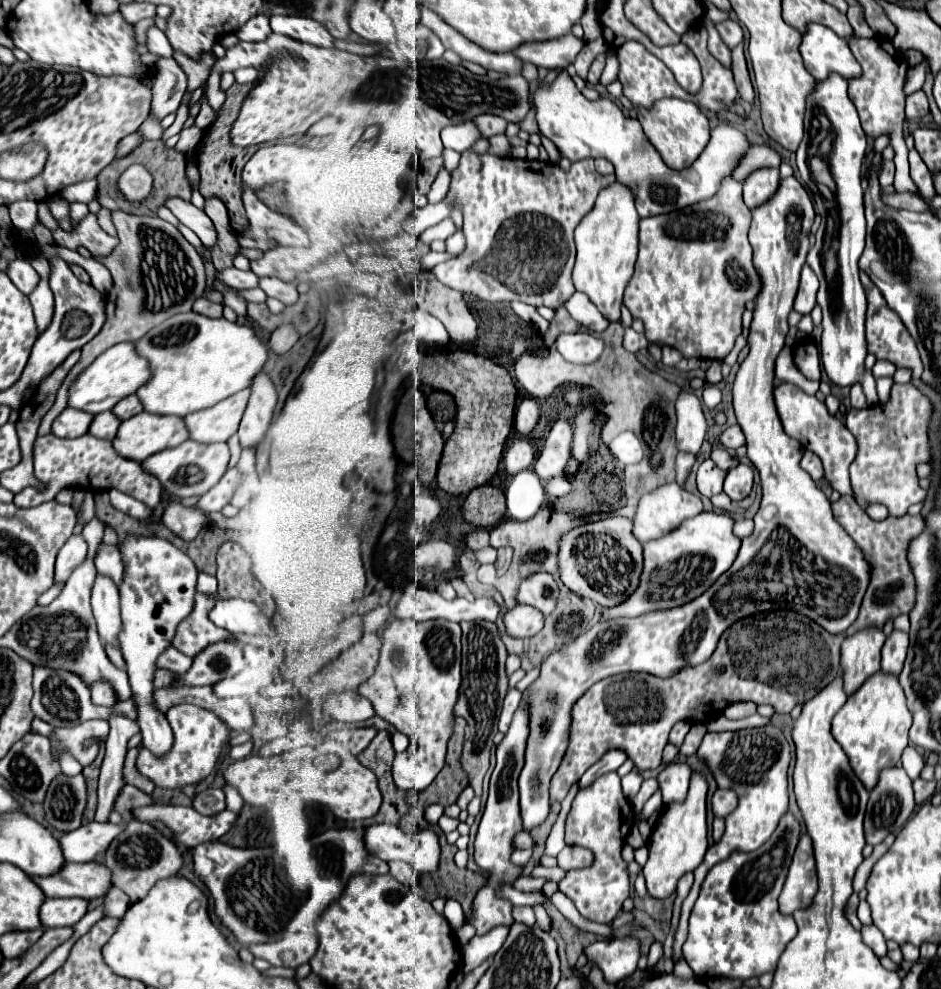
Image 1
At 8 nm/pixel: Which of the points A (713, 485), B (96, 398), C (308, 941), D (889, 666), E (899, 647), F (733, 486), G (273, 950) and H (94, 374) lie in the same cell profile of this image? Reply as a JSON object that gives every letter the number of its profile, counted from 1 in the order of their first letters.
{"A":1,"B":2,"C":3,"D":4,"E":4,"F":5,"G":3,"H":2}

